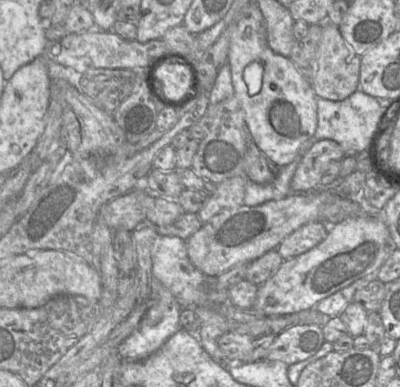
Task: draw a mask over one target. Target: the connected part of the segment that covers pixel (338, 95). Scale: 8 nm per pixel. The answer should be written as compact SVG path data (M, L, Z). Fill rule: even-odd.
M328 20L321 25L322 37L316 51L310 83L317 97L342 101L359 89L361 57L348 46L337 26Z

